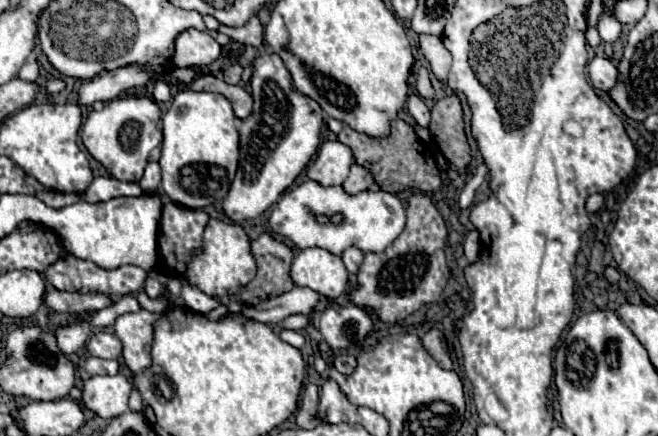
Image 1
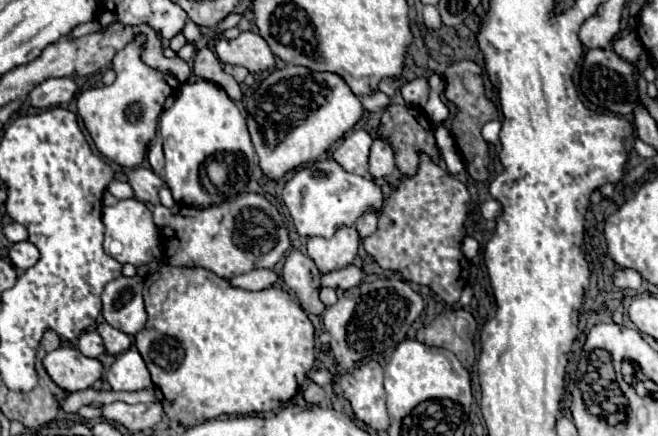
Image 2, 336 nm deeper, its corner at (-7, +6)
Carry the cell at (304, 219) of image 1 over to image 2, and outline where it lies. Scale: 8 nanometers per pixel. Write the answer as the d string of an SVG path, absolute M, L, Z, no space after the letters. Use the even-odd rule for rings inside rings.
M320 160L312 166L300 168L282 190L284 204L292 216L294 228L300 236L334 236L336 228L354 226L364 212L380 212L384 196L380 186L366 176L346 172L336 160Z

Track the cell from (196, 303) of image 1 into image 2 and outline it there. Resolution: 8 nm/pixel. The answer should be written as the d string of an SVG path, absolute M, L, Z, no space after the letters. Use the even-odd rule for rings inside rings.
M128 198L128 200L118 200L114 206L106 206L102 210L102 222L104 222L104 250L118 260L120 264L146 264L152 258L162 256L162 240L160 240L160 232L152 220L152 212L144 206L144 202L136 200L136 198Z

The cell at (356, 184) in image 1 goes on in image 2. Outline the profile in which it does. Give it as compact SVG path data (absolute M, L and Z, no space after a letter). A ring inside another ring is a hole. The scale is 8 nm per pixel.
M374 140L372 148L370 148L370 160L368 160L368 172L372 178L386 178L394 172L394 152L392 148L382 142L382 140Z

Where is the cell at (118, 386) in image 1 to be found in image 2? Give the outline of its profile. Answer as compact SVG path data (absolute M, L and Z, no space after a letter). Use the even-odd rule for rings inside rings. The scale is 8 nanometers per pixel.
M130 348L116 358L116 362L106 372L106 380L112 390L138 392L144 388L152 388L150 374L136 348Z

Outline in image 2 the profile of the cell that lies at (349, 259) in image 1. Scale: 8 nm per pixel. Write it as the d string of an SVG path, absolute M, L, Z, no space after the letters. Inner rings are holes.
M366 212L366 214L362 214L358 218L358 222L354 224L354 228L356 228L356 232L360 234L362 240L368 238L372 232L376 232L376 220L378 220L378 216L372 214L372 212Z

